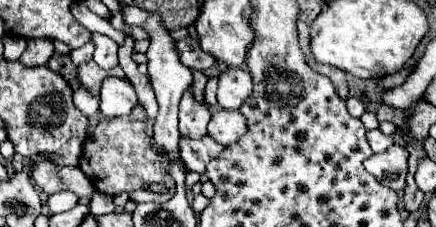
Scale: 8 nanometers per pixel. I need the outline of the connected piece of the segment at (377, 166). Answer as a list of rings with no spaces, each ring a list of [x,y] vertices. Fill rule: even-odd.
[[[393,144],[389,146],[389,150],[367,158],[363,166],[385,186],[393,190],[403,190],[407,178],[407,158],[409,152],[403,146]]]

